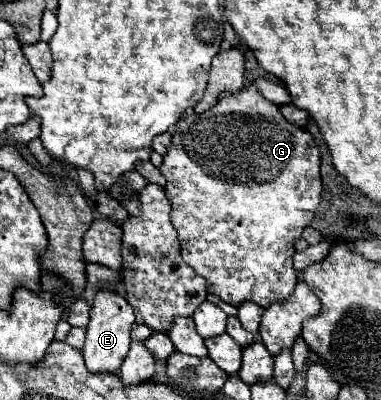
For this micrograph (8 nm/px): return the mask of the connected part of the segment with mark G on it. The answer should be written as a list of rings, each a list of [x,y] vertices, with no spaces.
[[[246,86],[236,94],[222,94],[218,104],[214,108],[210,108],[208,112],[204,112],[204,114],[186,114],[176,126],[176,132],[172,136],[172,148],[166,152],[164,164],[160,166],[160,172],[166,178],[164,192],[166,192],[168,200],[172,202],[170,220],[174,224],[176,232],[178,232],[182,258],[190,268],[194,268],[196,274],[206,278],[208,294],[216,294],[224,302],[228,302],[232,306],[240,306],[242,302],[254,302],[254,304],[258,304],[262,308],[268,308],[268,304],[284,302],[284,300],[290,298],[290,294],[294,292],[294,288],[298,284],[298,274],[296,274],[294,260],[292,260],[294,242],[298,238],[302,238],[304,228],[310,226],[310,222],[312,222],[312,218],[316,214],[316,206],[320,202],[320,150],[316,148],[316,142],[314,142],[310,132],[288,124],[288,120],[284,120],[280,116],[276,104],[268,102],[254,86]]]

